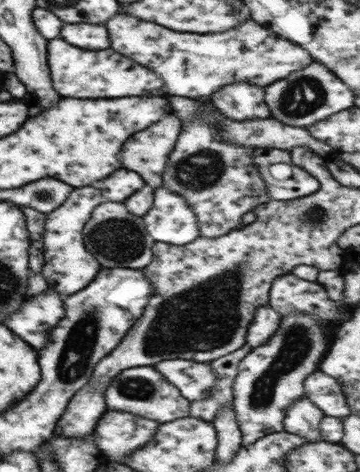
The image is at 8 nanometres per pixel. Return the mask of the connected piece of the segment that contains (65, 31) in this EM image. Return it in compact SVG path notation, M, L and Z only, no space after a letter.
M65 24L61 28L61 38L69 40L69 44L73 44L77 48L89 48L89 50L109 48L109 36L107 36L105 26Z

